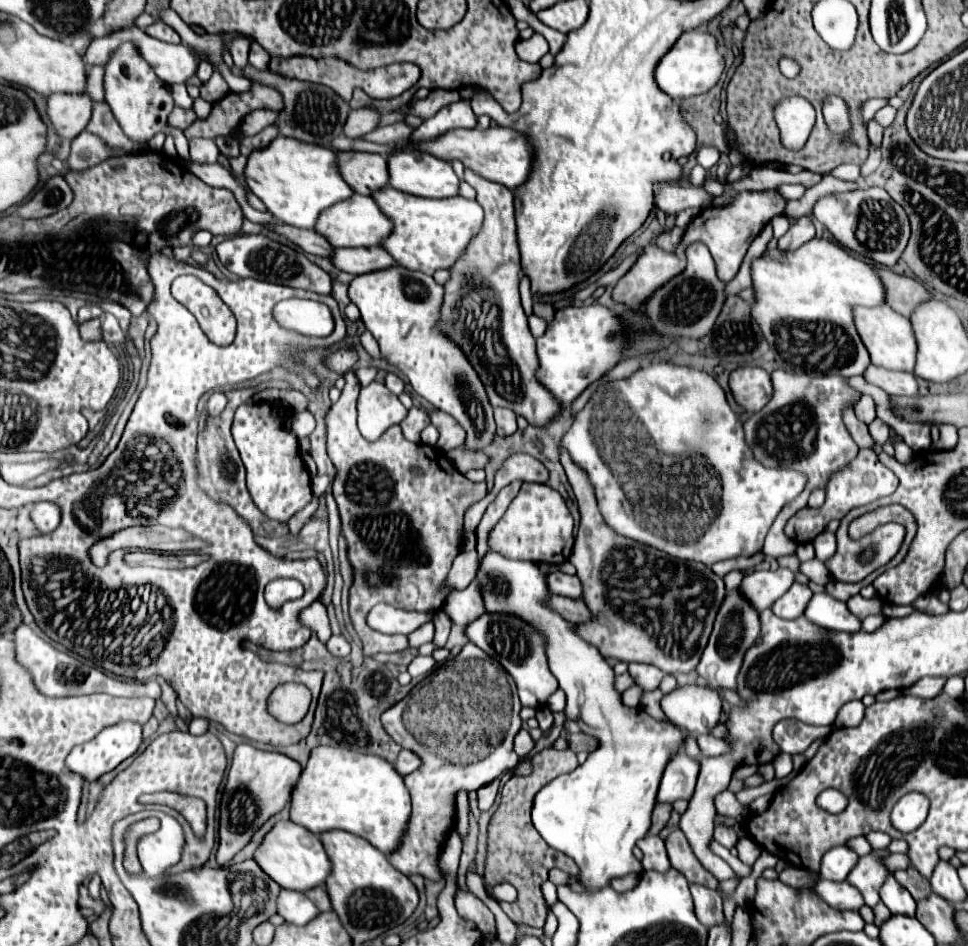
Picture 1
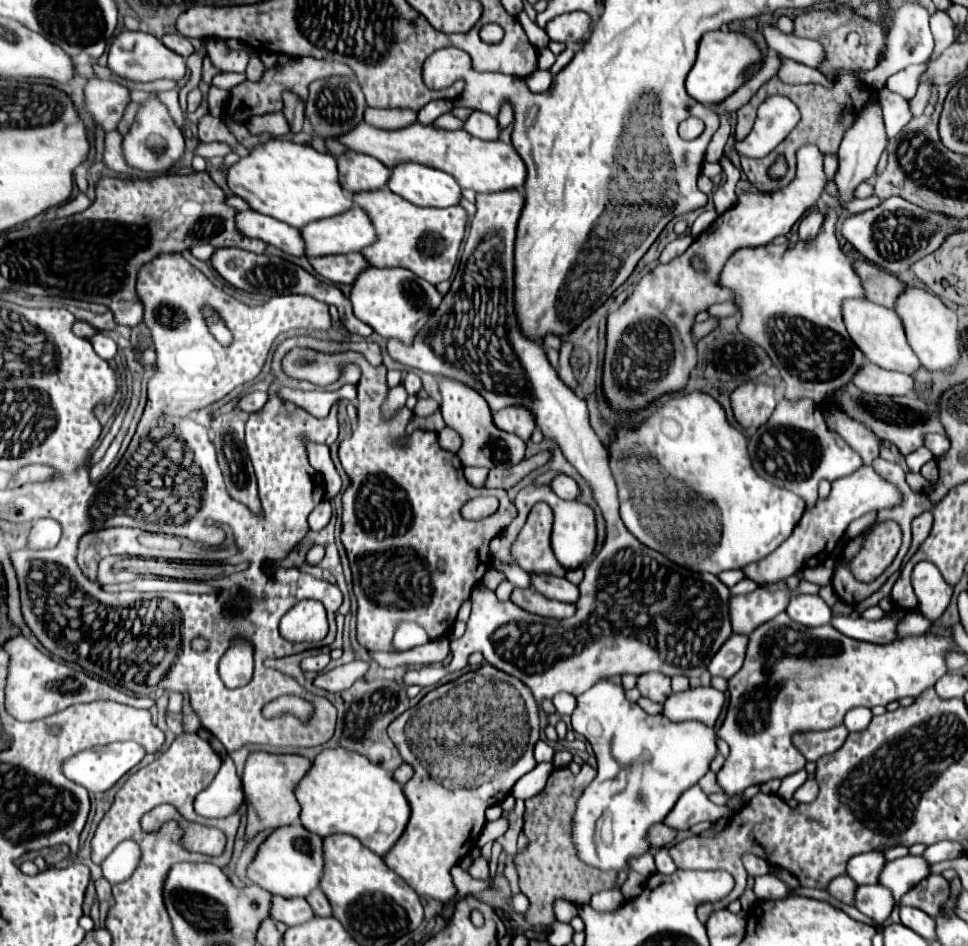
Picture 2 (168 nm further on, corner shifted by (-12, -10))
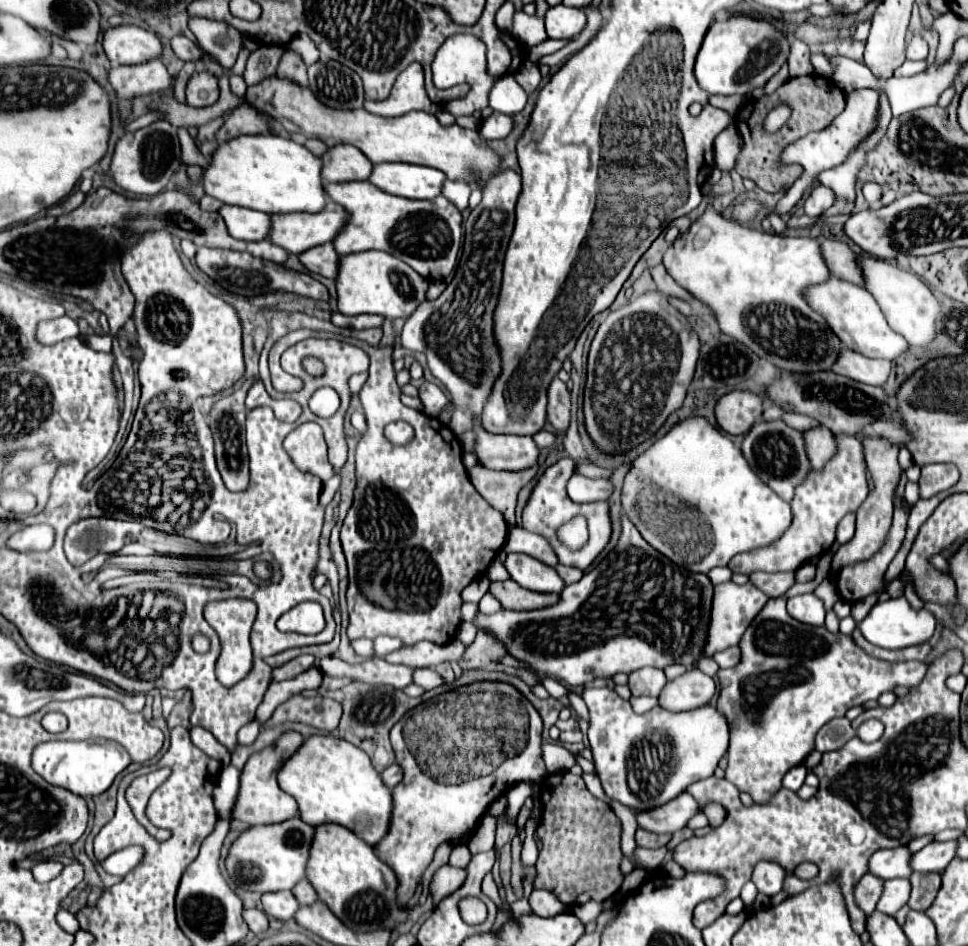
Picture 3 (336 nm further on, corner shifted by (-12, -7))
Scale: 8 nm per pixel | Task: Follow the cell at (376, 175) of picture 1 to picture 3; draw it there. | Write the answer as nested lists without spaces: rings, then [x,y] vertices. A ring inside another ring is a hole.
[[[334,145],[320,157],[322,159],[322,179],[326,183],[342,181],[364,181],[372,171],[370,159],[352,145]]]

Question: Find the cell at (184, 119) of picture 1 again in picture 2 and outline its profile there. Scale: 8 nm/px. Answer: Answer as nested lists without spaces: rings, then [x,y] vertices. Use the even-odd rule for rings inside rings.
[[[210,114],[198,120],[198,138],[200,142],[226,142],[228,146],[234,146],[236,140],[224,122]]]

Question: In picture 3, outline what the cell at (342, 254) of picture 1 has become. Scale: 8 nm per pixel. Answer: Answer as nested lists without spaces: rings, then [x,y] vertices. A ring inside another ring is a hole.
[[[322,243],[320,247],[312,247],[310,251],[304,251],[302,255],[298,255],[298,259],[300,259],[300,263],[308,271],[318,273],[322,277],[336,279],[336,273],[338,273],[338,255],[336,255],[332,243]]]

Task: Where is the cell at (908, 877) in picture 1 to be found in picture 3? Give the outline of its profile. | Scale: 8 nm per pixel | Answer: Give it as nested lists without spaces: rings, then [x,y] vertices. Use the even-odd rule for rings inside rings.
[[[912,873],[912,895],[908,907],[914,911],[926,911],[940,889],[940,873]]]

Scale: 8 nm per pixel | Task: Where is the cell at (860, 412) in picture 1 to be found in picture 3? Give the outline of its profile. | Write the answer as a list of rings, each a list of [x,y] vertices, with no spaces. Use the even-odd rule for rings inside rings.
[[[782,415],[782,421],[786,423],[786,425],[790,425],[792,429],[798,429],[798,431],[802,431],[804,427],[812,427],[814,423],[816,423],[816,419],[806,419],[804,415]]]

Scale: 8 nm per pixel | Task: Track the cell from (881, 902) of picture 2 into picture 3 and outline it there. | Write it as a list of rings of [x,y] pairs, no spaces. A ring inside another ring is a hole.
[[[890,879],[884,883],[882,899],[878,901],[878,911],[886,915],[896,915],[910,899],[910,881],[908,879]]]

